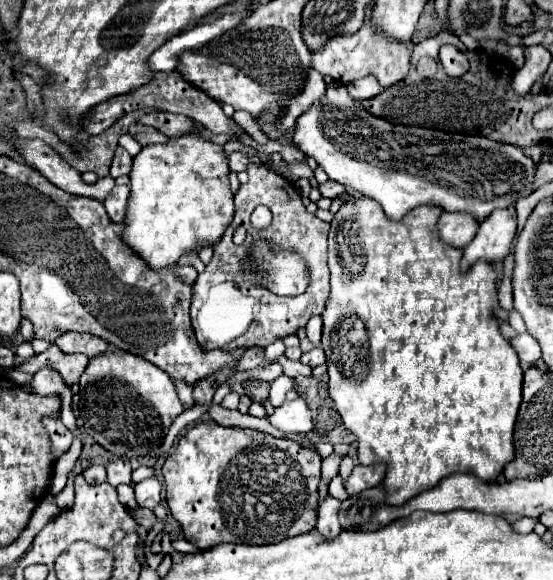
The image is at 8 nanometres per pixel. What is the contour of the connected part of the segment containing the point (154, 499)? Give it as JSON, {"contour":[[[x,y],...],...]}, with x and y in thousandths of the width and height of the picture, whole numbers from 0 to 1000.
{"contour":[[[277,821],[277,824],[266,824],[251,834],[244,834],[244,862],[248,862],[251,872],[277,879],[291,866],[291,834],[288,834],[288,828]]]}

